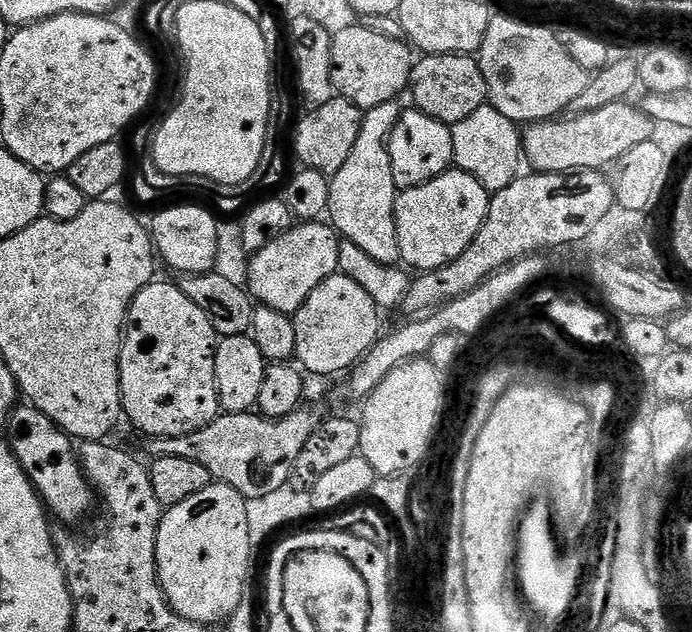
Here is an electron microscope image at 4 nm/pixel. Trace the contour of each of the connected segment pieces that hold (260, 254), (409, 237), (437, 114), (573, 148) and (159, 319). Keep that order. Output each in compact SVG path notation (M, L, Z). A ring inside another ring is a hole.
M300 222L271 240L249 259L252 261L248 264L246 288L253 301L266 308L295 314L302 302L306 302L306 298L310 298L310 294L314 294L314 290L322 282L326 282L326 278L339 273L338 250L341 239L340 233L331 223Z
M449 170L422 186L405 188L396 198L396 225L401 261L417 273L433 272L467 250L488 214L489 192L470 174Z
M472 54L421 55L412 66L410 96L411 92L419 111L449 126L470 118L474 110L488 103L486 78L482 78L479 59Z
M627 101L611 103L600 110L579 113L572 119L562 118L559 120L539 121L529 125L524 137L524 153L527 163L530 162L531 168L536 172L560 173L572 171L597 171L606 168L606 165L617 163L621 157L629 152L634 146L641 145L642 142L655 139L658 125L655 120L644 113L641 107L631 105Z
M153 282L141 290L137 296L132 299L132 304L128 308L128 318L124 329L124 339L120 346L120 400L124 404L123 415L129 420L138 431L144 432L145 437L150 436L181 436L190 434L199 428L205 428L211 420L215 420L221 415L222 409L218 402L218 390L214 382L214 354L218 335L211 325L210 318L194 302L190 300L180 289L179 283L159 284Z

